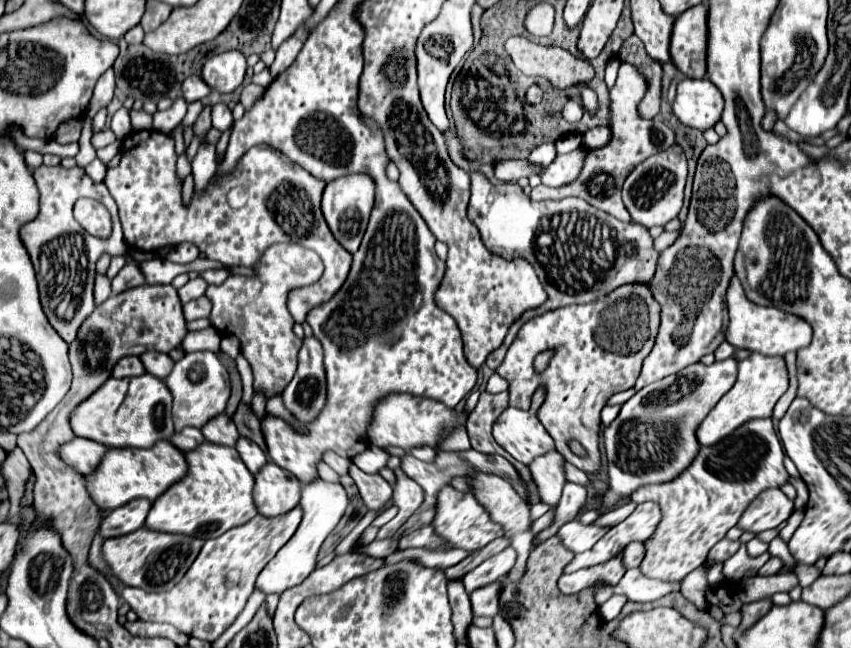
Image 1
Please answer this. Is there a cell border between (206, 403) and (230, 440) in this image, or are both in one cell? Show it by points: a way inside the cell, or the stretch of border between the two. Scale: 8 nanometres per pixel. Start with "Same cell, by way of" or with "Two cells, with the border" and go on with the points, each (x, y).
Two cells, with the border (201, 429), (212, 418), (215, 418), (216, 416), (218, 416), (218, 414), (225, 413)

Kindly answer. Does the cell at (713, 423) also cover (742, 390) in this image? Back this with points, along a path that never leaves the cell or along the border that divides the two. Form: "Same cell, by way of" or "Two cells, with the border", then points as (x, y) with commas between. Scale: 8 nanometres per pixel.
Same cell, by way of (730, 408)

